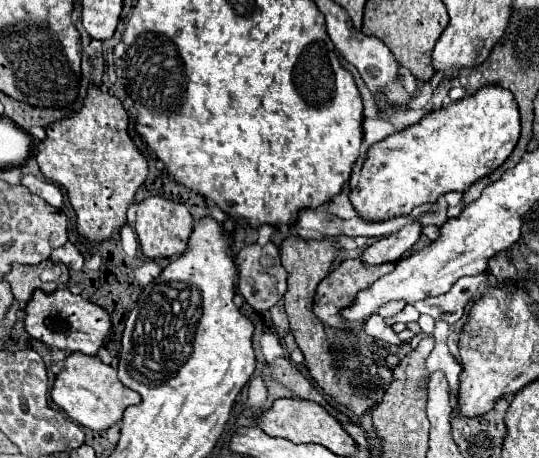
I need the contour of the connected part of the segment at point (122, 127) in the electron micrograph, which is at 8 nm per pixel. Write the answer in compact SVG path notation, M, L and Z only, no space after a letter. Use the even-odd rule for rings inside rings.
M89 88L85 106L67 120L51 124L47 140L39 144L37 164L41 174L67 188L69 202L77 214L77 230L91 244L103 244L127 224L127 208L135 192L143 186L149 164L145 154L133 144L129 116L119 98Z

